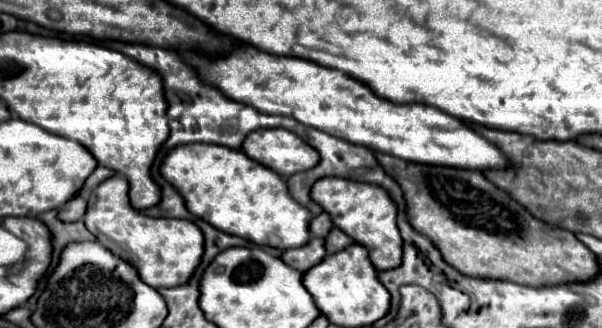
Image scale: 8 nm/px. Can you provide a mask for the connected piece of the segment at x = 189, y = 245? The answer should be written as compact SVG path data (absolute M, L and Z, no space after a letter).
M112 176L90 192L84 224L106 248L132 264L142 282L156 290L184 284L204 252L204 238L196 224L178 218L150 218L136 212L128 202L128 180L124 176Z

